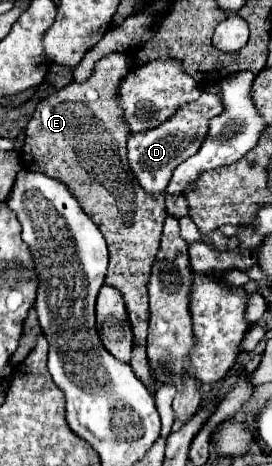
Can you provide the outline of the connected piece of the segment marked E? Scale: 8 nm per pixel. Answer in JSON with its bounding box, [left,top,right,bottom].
[20,53,168,393]

